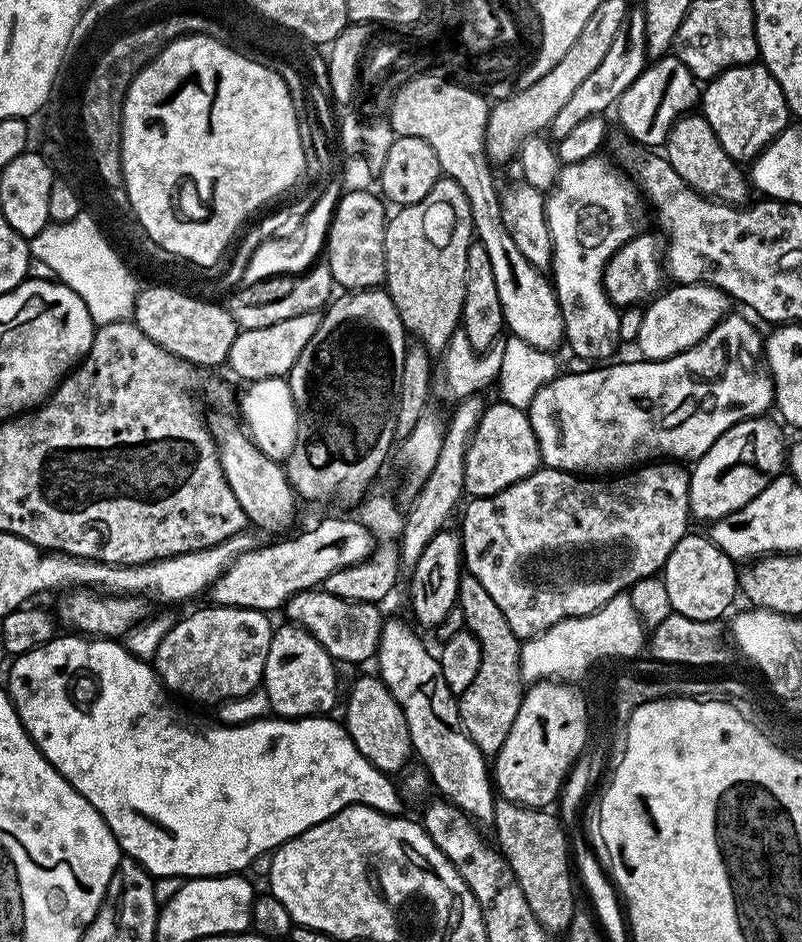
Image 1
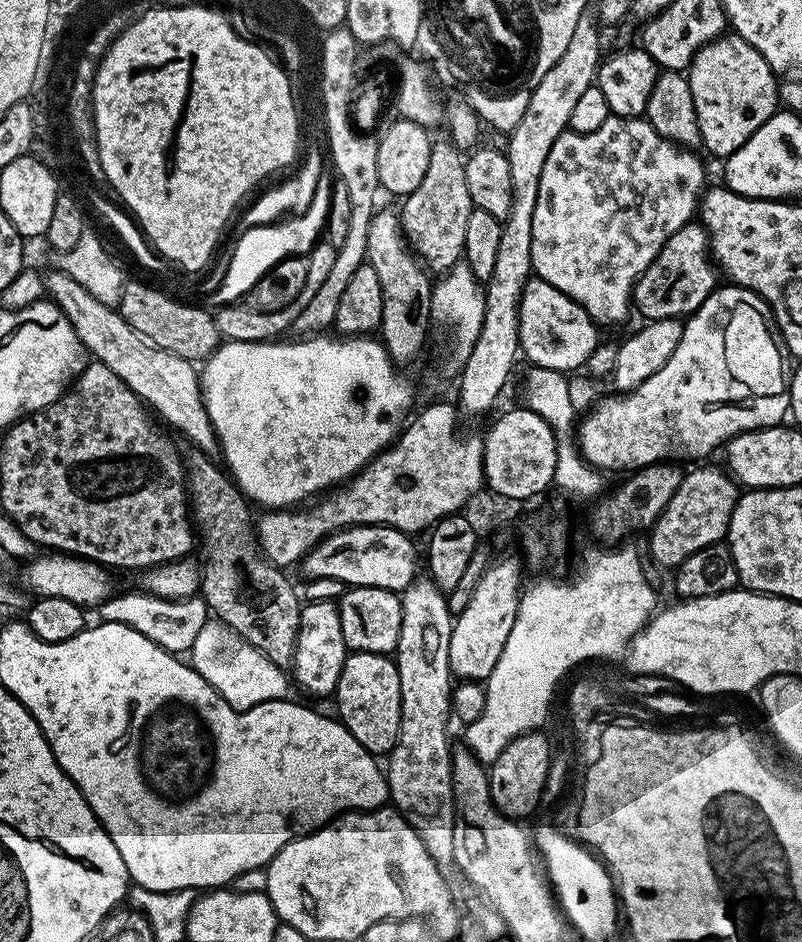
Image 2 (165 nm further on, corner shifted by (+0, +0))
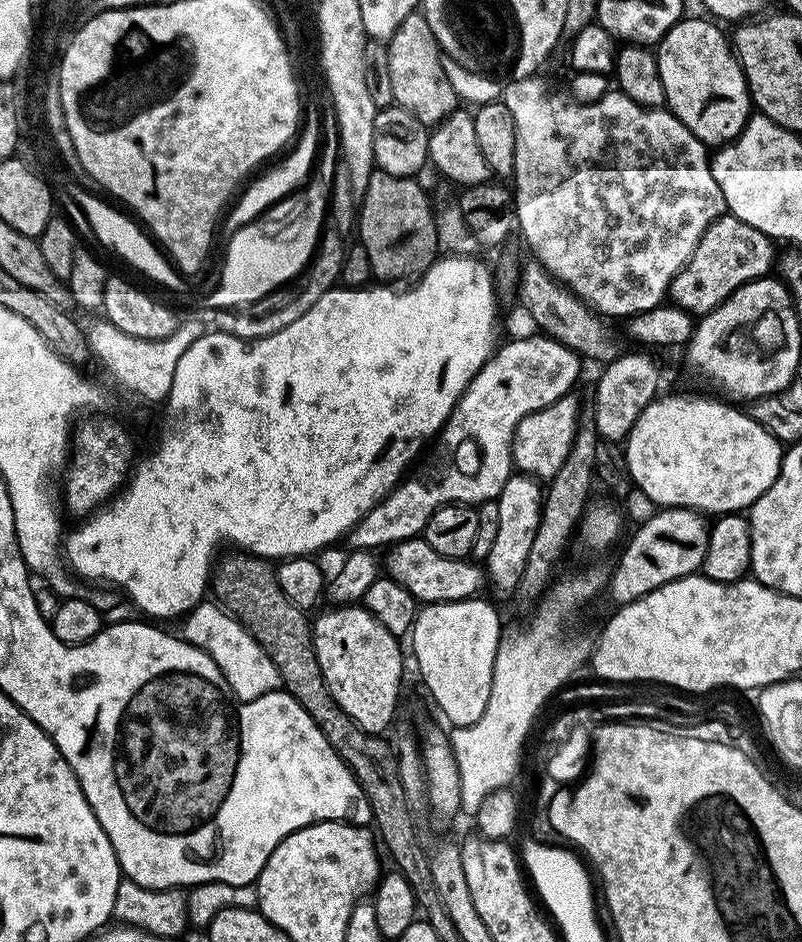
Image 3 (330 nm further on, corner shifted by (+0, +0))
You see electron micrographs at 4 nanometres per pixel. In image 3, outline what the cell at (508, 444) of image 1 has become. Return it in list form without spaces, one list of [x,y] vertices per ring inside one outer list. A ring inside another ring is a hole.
[[[569,394],[518,422],[512,443],[512,462],[517,473],[534,476],[541,482],[549,482],[554,478],[554,474],[561,469],[562,462],[566,461],[574,442],[581,403],[581,397]]]

